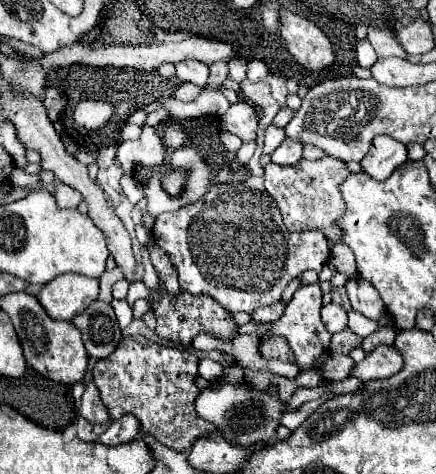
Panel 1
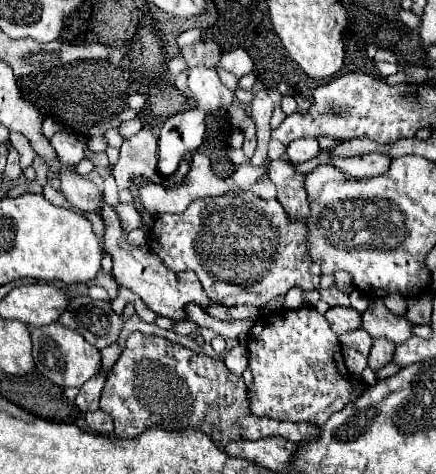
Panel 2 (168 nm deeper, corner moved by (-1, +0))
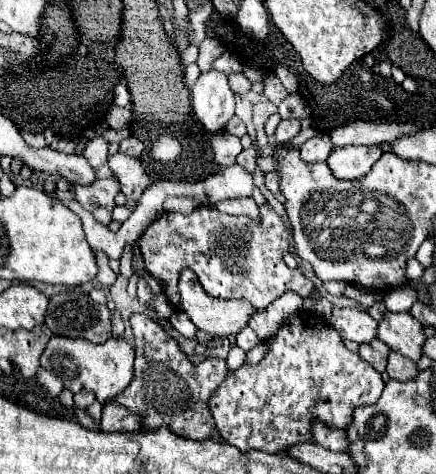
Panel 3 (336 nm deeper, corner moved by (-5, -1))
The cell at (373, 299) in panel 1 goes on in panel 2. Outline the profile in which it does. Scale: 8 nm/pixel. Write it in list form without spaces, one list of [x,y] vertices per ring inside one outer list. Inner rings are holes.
[[[373,299],[361,313],[361,327],[371,337],[387,337],[393,343],[401,343],[411,337],[411,323],[405,317],[395,317],[389,313],[381,299]]]

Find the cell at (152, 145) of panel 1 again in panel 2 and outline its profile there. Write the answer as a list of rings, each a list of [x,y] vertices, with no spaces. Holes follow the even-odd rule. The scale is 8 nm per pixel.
[[[143,129],[137,135],[125,139],[121,145],[119,163],[113,167],[113,177],[117,181],[117,187],[121,191],[129,189],[129,183],[139,175],[167,187],[167,181],[158,172],[157,163],[158,139],[150,131]]]

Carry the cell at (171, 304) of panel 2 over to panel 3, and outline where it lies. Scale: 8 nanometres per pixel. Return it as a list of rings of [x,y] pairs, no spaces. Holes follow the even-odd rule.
[[[185,268],[181,272],[181,278],[179,278],[179,294],[181,294],[183,312],[193,320],[193,324],[199,330],[209,332],[211,336],[239,334],[241,328],[247,326],[249,318],[257,312],[257,308],[249,306],[249,302],[243,302],[243,300],[217,300],[217,298],[209,298],[209,294],[205,294],[205,290],[201,288],[201,284],[197,282],[197,276],[189,268]]]

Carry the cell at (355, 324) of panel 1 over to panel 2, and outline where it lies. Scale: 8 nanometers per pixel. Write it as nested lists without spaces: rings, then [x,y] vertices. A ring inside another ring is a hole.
[[[355,289],[350,295],[349,295],[351,307],[357,310],[359,313],[363,313],[365,309],[367,309],[369,305],[369,299],[367,296],[363,295],[361,291],[358,289]]]

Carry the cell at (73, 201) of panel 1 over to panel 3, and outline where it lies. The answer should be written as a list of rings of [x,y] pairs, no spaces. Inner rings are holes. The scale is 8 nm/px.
[[[117,176],[95,180],[91,186],[79,186],[79,184],[73,184],[73,186],[75,186],[77,202],[85,210],[89,210],[97,222],[111,224],[111,212],[115,208],[113,198],[119,192]]]

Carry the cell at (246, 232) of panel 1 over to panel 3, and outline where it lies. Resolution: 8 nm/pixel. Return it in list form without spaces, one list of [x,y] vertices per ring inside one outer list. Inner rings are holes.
[[[269,204],[261,206],[261,222],[253,222],[247,216],[231,216],[231,214],[221,214],[217,208],[211,206],[199,206],[191,214],[175,214],[175,212],[163,212],[139,238],[139,250],[143,254],[145,270],[161,284],[165,296],[169,302],[181,310],[179,306],[179,290],[177,290],[177,280],[183,268],[189,268],[197,274],[199,284],[205,288],[205,292],[213,298],[219,300],[247,300],[251,302],[257,310],[267,308],[273,300],[283,296],[285,292],[297,292],[299,296],[307,298],[313,292],[313,282],[303,276],[299,268],[289,268],[283,262],[283,254],[289,252],[289,232],[283,226],[283,220],[269,208]]]

